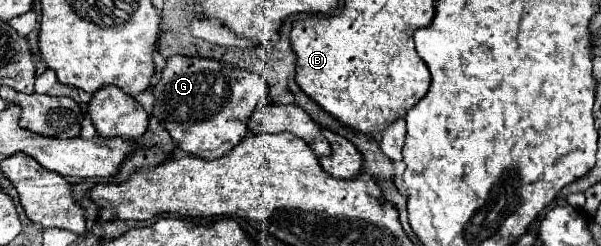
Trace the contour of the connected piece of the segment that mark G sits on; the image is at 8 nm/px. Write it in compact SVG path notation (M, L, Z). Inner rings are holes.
M177 55L167 61L167 69L161 71L153 87L153 95L153 115L167 127L173 141L191 155L217 159L227 155L247 135L245 119L267 97L267 83L257 73L215 59Z

